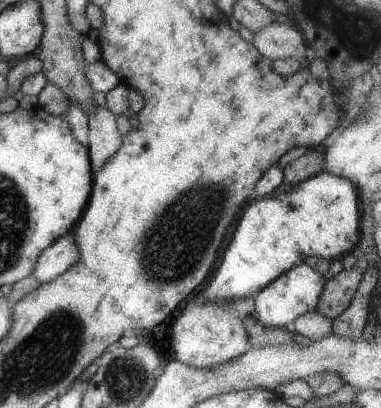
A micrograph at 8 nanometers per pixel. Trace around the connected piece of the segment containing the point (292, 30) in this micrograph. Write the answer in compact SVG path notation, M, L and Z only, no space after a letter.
M279 19L278 22L274 22L254 34L251 43L270 62L283 58L300 62L305 58L305 50L308 45L303 39L302 33L285 19Z

